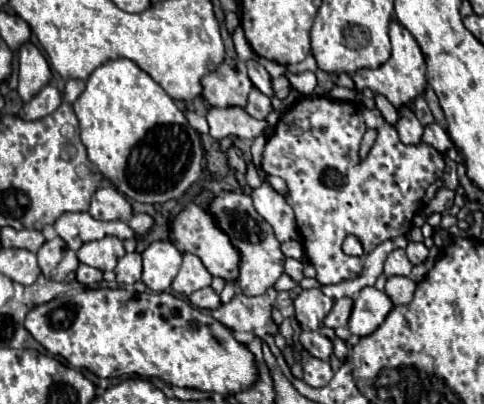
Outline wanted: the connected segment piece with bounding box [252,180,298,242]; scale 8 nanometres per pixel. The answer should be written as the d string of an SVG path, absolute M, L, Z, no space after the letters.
M262 180L258 188L252 192L256 212L272 226L276 238L280 242L298 238L298 228L294 220L294 210L288 206L282 194L278 194L268 182Z

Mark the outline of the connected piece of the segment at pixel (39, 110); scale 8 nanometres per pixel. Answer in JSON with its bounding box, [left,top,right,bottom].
[20,86,62,120]

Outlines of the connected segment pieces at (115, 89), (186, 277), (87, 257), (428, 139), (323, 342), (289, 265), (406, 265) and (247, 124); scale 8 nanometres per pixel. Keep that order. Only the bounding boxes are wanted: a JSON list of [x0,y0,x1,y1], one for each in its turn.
[[74,58,204,204],[172,254,212,296],[76,236,126,272],[422,122,452,152],[300,330,332,360],[284,258,304,282],[384,248,412,278],[206,106,270,140]]

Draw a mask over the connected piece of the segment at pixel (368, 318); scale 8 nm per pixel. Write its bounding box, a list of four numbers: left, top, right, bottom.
[348,286,394,338]

